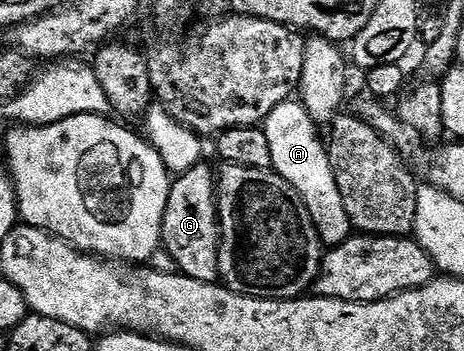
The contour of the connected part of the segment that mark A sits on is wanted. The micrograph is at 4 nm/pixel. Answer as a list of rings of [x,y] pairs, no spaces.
[[[286,101],[280,103],[271,113],[263,124],[263,130],[267,137],[267,145],[271,145],[272,170],[278,175],[282,175],[288,183],[293,186],[295,193],[303,201],[315,229],[319,233],[322,244],[326,248],[337,247],[354,234],[355,228],[353,222],[347,217],[347,205],[343,205],[343,193],[339,193],[339,185],[335,181],[335,173],[331,169],[329,160],[329,149],[326,140],[321,139],[318,124],[314,123],[313,118],[307,113],[305,106],[299,101]]]

